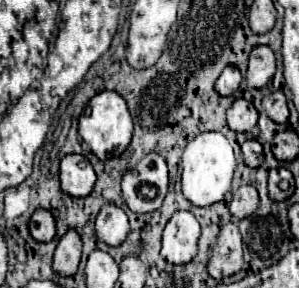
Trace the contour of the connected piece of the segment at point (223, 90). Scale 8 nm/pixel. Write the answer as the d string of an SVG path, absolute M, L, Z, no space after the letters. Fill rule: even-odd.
M226 66L220 74L220 78L216 80L216 90L218 94L222 96L230 96L238 90L238 84L240 84L240 70L236 66Z

